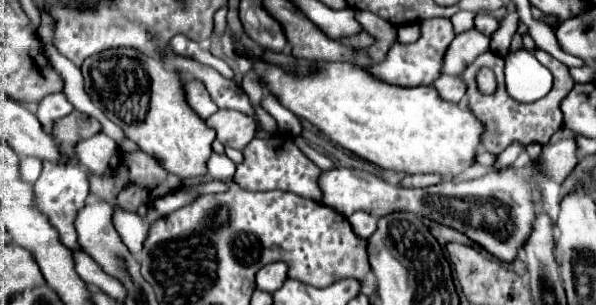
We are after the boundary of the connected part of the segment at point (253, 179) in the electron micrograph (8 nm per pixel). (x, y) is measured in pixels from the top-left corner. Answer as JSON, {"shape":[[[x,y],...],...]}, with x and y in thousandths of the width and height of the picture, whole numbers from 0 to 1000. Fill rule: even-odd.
{"shape":[[[463,436],[451,456],[428,449],[416,469],[416,482],[409,489],[409,528],[396,554],[393,593],[413,626],[470,620],[470,626],[490,626],[503,646],[540,666],[534,580],[537,580],[537,548],[513,515],[513,502],[493,469],[493,456],[477,436]]]}

